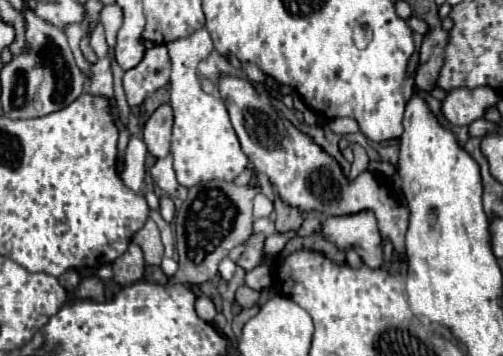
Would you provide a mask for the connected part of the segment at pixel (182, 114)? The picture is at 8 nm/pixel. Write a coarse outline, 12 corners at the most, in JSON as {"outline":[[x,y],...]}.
{"outline":[[199,28],[167,44],[173,168],[181,186],[235,180],[249,164],[197,64]]}

